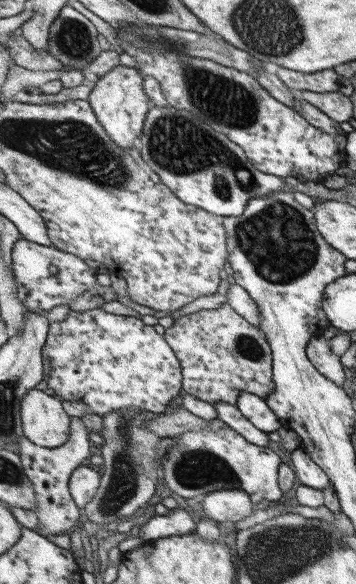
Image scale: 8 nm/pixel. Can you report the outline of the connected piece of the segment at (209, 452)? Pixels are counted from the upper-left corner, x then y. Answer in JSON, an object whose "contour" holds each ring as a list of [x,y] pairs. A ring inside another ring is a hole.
{"contour":[[[218,417],[208,422],[209,426],[204,430],[198,432],[189,430],[180,434],[176,437],[178,444],[172,446],[166,453],[164,472],[168,487],[187,500],[214,491],[235,490],[247,492],[249,495],[262,494],[266,500],[270,501],[282,501],[282,490],[278,488],[278,466],[280,466],[278,452],[272,452],[272,449],[267,446],[262,448],[248,442],[243,435],[232,430]]]}

